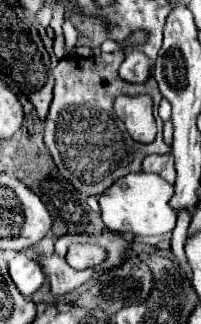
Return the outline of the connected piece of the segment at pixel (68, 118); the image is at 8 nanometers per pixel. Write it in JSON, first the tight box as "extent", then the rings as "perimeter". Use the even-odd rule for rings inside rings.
{"extent":[44,51,170,195],"perimeter":[[[122,51],[100,53],[98,57],[68,57],[54,69],[54,101],[46,115],[44,143],[52,153],[58,171],[86,195],[102,195],[116,179],[128,173],[140,173],[140,163],[150,153],[170,153],[170,145],[162,141],[162,119],[158,117],[158,103],[162,99],[154,79],[136,85],[124,83],[118,75],[118,67],[124,59]],[[146,93],[154,99],[154,115],[158,123],[158,135],[152,143],[142,145],[130,137],[124,123],[114,115],[112,103],[118,95]]]}

